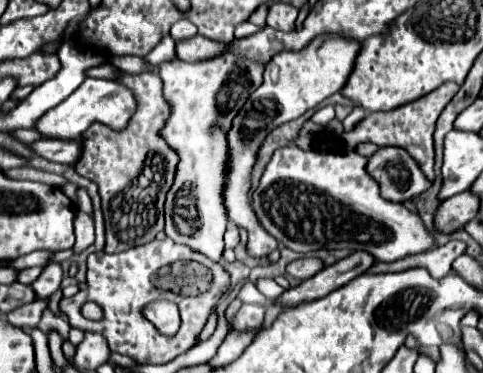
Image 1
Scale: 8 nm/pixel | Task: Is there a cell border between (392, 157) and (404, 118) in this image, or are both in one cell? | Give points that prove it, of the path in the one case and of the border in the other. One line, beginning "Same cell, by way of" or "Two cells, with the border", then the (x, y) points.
Two cells, with the border (380, 148), (398, 147), (406, 150), (418, 162), (418, 166), (420, 166), (426, 178), (432, 183)

